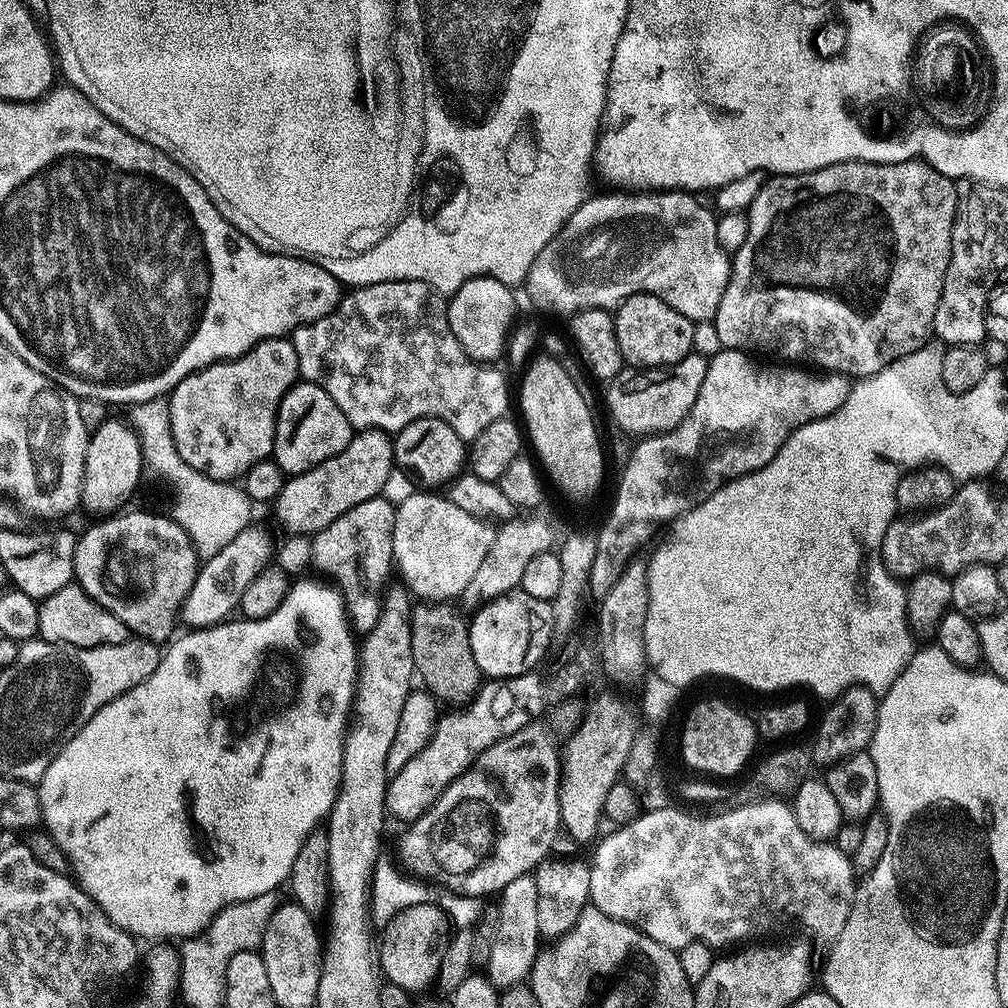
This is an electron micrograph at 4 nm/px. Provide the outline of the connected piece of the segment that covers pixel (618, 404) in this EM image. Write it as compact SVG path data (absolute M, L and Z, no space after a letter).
M693 354L682 358L679 362L667 368L633 368L624 367L619 374L607 385L608 388L608 412L612 420L624 432L633 432L633 437L643 438L655 436L657 432L668 432L671 428L677 428L690 414L698 394L702 390L702 378L706 378L709 357Z

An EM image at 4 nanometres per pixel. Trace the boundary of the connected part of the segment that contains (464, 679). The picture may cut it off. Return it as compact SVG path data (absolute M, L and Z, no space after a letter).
M442 600L416 602L412 605L412 633L410 646L412 647L412 667L425 689L436 697L437 701L450 700L454 706L471 701L480 690L482 673L478 662L474 662L474 650L470 650L470 634L468 633L468 620L458 609L455 603Z

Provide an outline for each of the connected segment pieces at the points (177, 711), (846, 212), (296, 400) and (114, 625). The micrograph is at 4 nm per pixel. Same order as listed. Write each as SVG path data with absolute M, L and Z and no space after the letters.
M300 580L297 584L295 581L286 598L282 598L282 606L266 618L232 618L186 634L177 635L163 649L158 670L154 670L146 682L138 682L138 686L102 706L102 710L62 746L38 782L47 835L68 856L71 867L78 872L80 886L107 914L110 922L141 941L168 942L171 936L197 936L226 906L258 898L258 894L276 892L279 884L291 877L298 852L312 839L319 829L316 827L327 821L340 797L344 743L358 693L358 640L355 640L345 599L339 587L331 588L320 580Z
M919 158L893 164L847 160L813 172L795 172L789 176L776 174L765 179L762 190L758 190L758 198L754 198L754 202L748 207L746 215L750 222L750 234L746 234L746 242L742 242L742 246L731 257L732 277L728 280L726 294L722 296L714 317L722 349L735 348L737 352L749 354L765 352L768 355L765 357L768 358L799 362L804 366L815 366L824 372L838 372L849 378L873 376L898 358L914 354L914 350L928 343L933 335L934 310L938 310L938 298L942 298L942 282L946 278L952 253L952 231L958 199L956 184L953 177L943 176Z
M298 382L278 406L271 459L284 471L285 477L300 476L342 454L353 435L352 423L342 410L338 410L338 402L334 402L334 398L330 398L320 384Z
M75 582L62 586L62 590L39 601L39 605L38 636L51 644L73 644L79 648L93 648L121 644L130 639L128 627L118 618L114 618L110 610L94 602L94 598L90 598L90 594L86 594L86 590L82 590Z

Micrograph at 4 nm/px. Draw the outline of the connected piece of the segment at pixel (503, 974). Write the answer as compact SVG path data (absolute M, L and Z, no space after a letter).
M535 875L514 878L514 882L510 882L510 886L506 886L503 892L499 893L498 903L501 925L486 965L486 975L497 989L503 990L525 983L531 977L536 957L542 952L542 937L538 928L539 892Z

